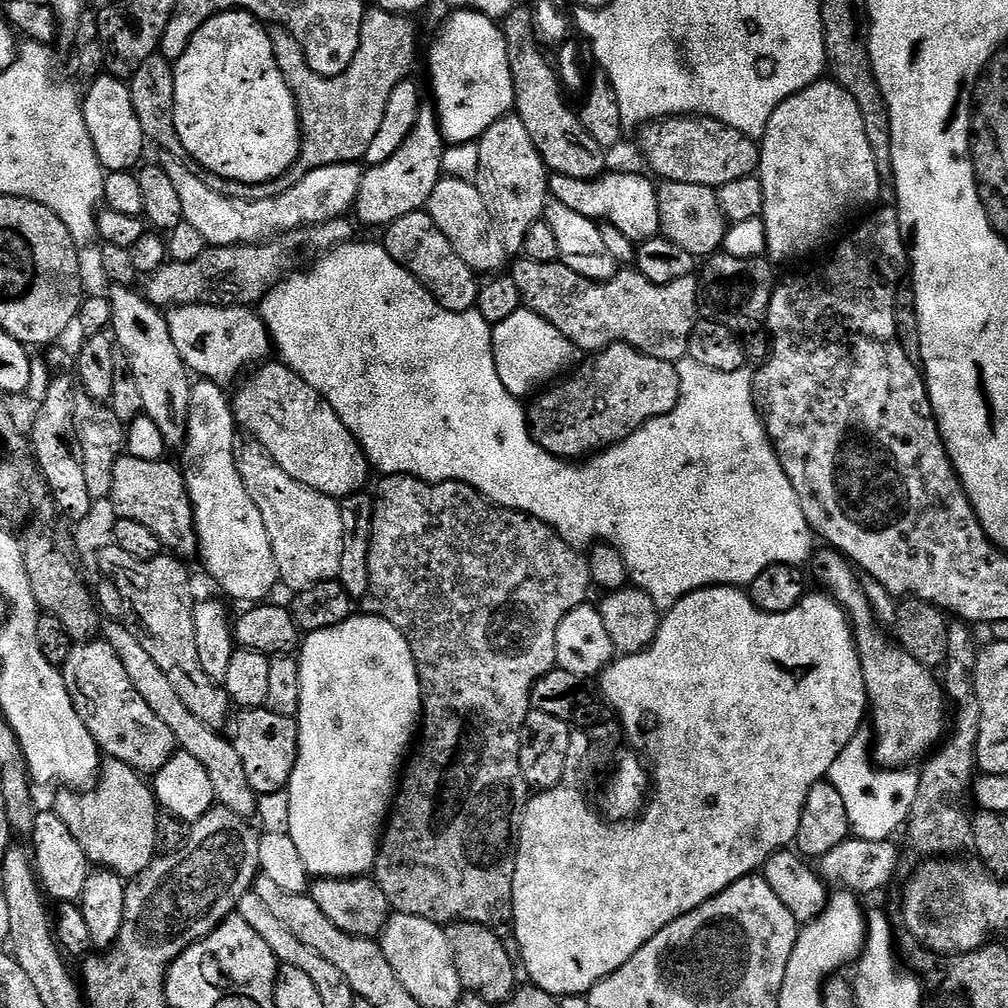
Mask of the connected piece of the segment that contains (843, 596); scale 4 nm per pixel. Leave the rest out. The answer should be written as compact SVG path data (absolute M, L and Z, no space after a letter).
M835 550L817 551L814 556L816 564L816 580L821 584L823 591L832 599L840 603L841 608L848 614L853 633L856 637L856 648L860 652L860 665L864 671L864 681L868 691L870 705L871 731L874 733L874 760L879 767L887 770L890 768L906 768L923 761L945 739L950 728L950 716L944 713L946 697L941 681L934 677L933 669L922 666L903 648L897 646L891 639L884 637L885 629L878 623L872 613L872 604L866 598L861 577L854 571L853 565Z

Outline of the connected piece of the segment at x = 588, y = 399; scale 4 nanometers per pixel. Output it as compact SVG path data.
M611 344L609 348L603 348L585 360L588 361L584 365L581 363L571 375L564 378L569 380L561 379L553 383L544 390L549 392L541 391L531 401L533 404L527 405L528 432L532 441L542 450L561 458L584 458L614 444L621 444L646 422L670 414L670 410L674 410L682 391L682 376L673 361L647 356L645 352L640 352L628 344Z

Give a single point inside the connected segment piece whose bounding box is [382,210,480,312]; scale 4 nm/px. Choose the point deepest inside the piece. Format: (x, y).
(415, 242)

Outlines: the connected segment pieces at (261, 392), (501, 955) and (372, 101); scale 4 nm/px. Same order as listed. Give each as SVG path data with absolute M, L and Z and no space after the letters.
M264 362L259 365L260 368L235 394L231 397L232 412L235 416L237 425L241 429L248 431L247 435L256 440L268 451L269 456L278 462L294 482L302 482L302 486L318 490L322 494L333 498L343 498L353 496L356 492L365 487L364 483L368 480L370 465L368 457L364 455L360 444L354 438L354 434L344 425L342 418L322 398L314 386L310 386L306 381L292 371L287 364L275 362L268 364Z
M457 920L455 924L447 925L446 931L450 942L450 954L454 954L454 970L458 970L461 989L464 992L478 994L478 998L482 998L490 1006L503 1006L518 987L518 964L513 953L511 956L507 946L500 941L501 933L465 920Z
M373 7L364 17L358 50L354 54L348 69L340 76L313 79L312 89L299 89L298 107L300 110L300 131L302 133L300 155L305 161L308 159L307 167L309 169L320 168L324 164L355 164L367 157L370 142L374 142L374 134L378 134L378 126L382 126L382 114L386 114L386 102L390 102L390 94L394 90L394 86L405 83L407 76L404 75L411 70L412 63L416 60L416 28L412 23L413 21L407 16L398 16L394 12L383 12L382 9Z

